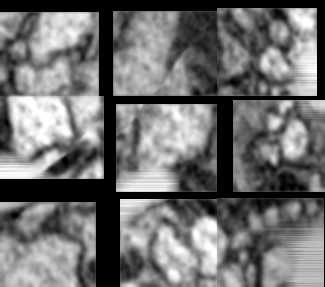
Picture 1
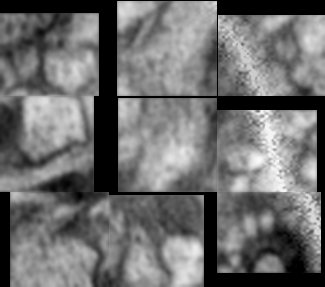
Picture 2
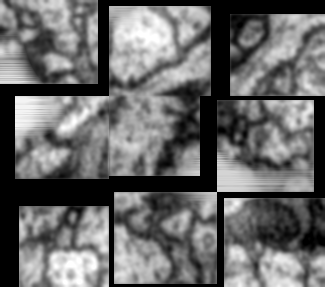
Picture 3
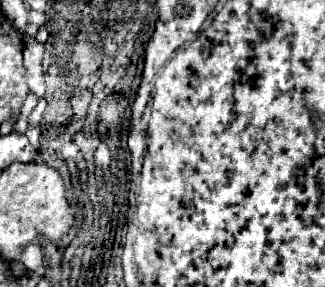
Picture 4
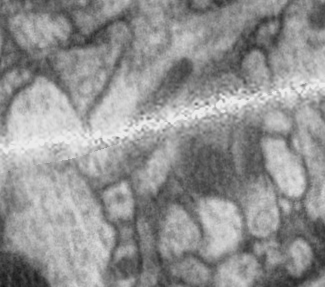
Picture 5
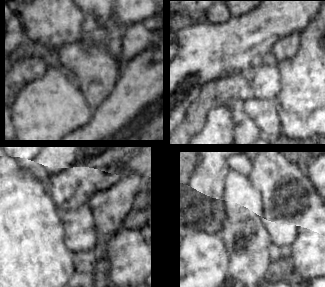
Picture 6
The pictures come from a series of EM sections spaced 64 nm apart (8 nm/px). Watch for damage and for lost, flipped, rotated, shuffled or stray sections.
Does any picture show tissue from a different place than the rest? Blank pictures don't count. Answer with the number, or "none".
4

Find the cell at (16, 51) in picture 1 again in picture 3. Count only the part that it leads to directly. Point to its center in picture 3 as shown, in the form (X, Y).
(63, 239)

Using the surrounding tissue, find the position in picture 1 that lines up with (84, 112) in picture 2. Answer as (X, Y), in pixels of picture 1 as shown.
(70, 106)

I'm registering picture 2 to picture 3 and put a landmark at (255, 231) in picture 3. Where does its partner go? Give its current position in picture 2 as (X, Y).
(155, 213)

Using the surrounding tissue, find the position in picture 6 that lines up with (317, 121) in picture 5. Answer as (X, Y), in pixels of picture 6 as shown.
(280, 165)

